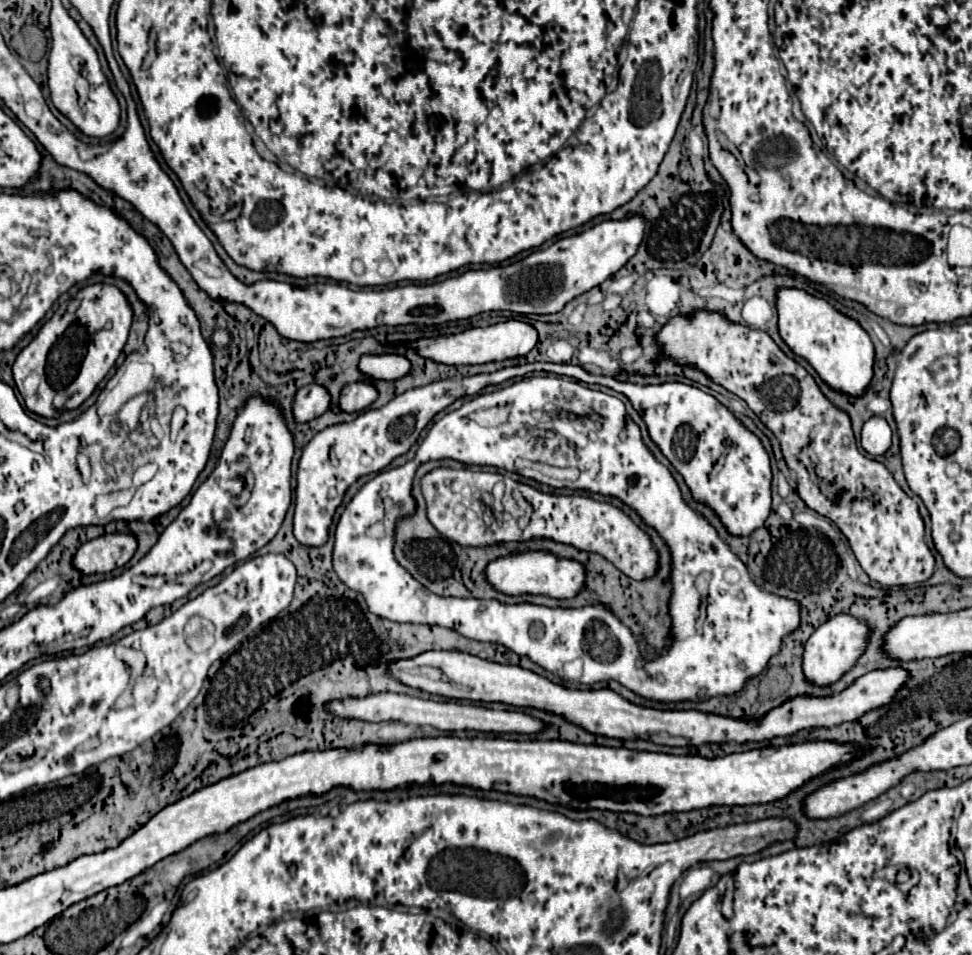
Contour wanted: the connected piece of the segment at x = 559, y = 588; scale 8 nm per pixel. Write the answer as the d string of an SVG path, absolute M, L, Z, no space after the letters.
M536 551L522 555L508 555L492 561L486 567L488 583L504 593L548 593L550 597L568 599L578 595L584 585L584 567L572 559L558 559L552 553Z

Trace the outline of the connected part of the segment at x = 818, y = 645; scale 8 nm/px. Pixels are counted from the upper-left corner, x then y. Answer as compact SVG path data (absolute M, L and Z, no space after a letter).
M838 615L820 625L806 641L804 645L804 673L806 677L816 685L830 685L846 673L856 659L862 655L866 645L868 627L864 621L854 619L850 615Z

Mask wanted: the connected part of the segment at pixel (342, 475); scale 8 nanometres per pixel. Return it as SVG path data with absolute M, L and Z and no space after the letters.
M436 381L410 389L380 409L364 411L350 423L332 425L314 435L302 451L294 489L294 536L302 545L320 547L328 541L332 517L348 487L362 475L382 471L418 441L420 431L434 419L434 415L454 401L454 397L444 395L448 385L452 385L452 381Z

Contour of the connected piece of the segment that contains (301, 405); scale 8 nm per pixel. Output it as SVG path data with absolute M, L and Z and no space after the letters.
M306 385L296 391L292 401L292 415L298 423L308 423L320 417L330 405L330 395L320 385Z

